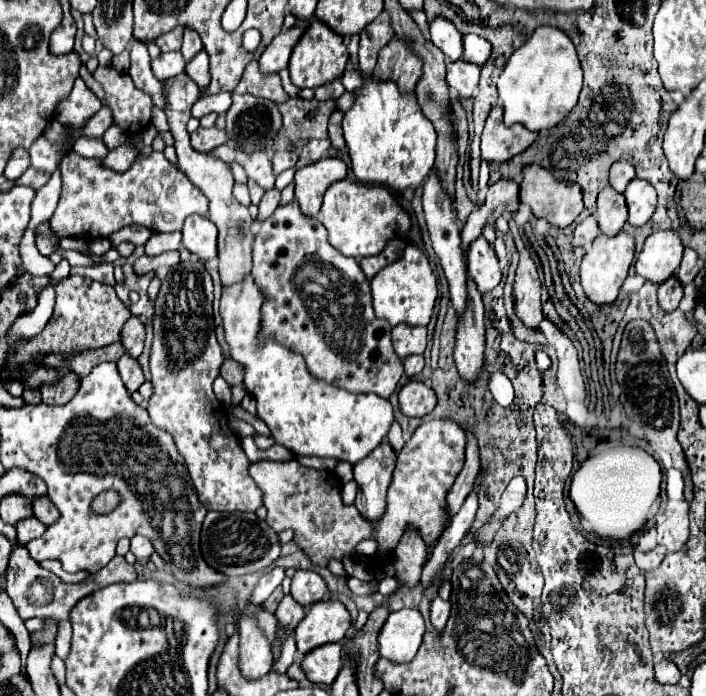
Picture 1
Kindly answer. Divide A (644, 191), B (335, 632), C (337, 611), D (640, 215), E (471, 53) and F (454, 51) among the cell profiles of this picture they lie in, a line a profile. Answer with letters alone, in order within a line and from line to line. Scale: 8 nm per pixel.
A D
B C
E
F

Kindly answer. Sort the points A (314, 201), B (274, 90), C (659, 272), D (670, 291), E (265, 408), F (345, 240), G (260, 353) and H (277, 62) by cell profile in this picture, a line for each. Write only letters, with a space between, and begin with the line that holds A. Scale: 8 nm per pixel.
A
B
C
D
E G
F
H

